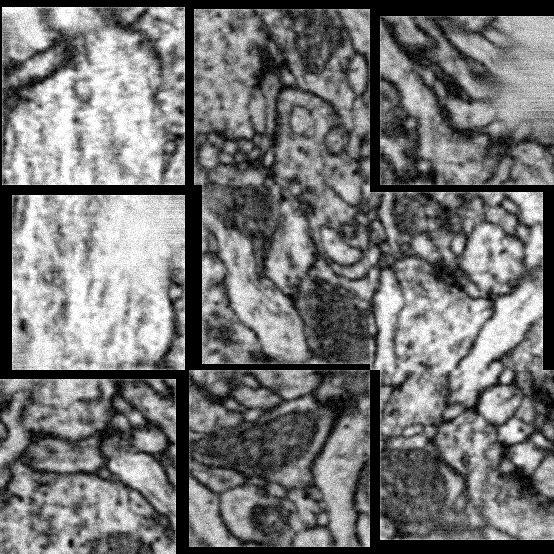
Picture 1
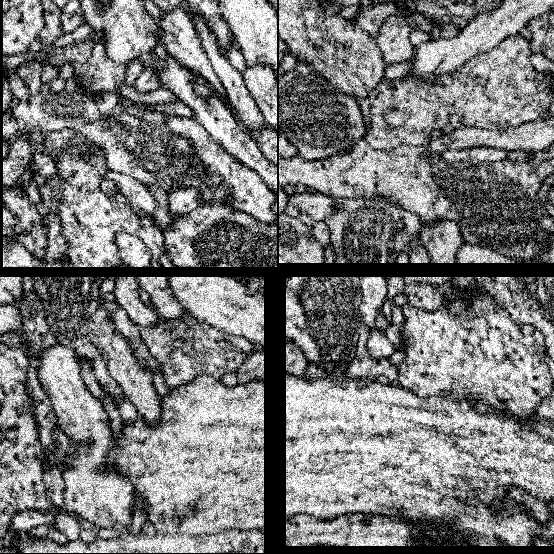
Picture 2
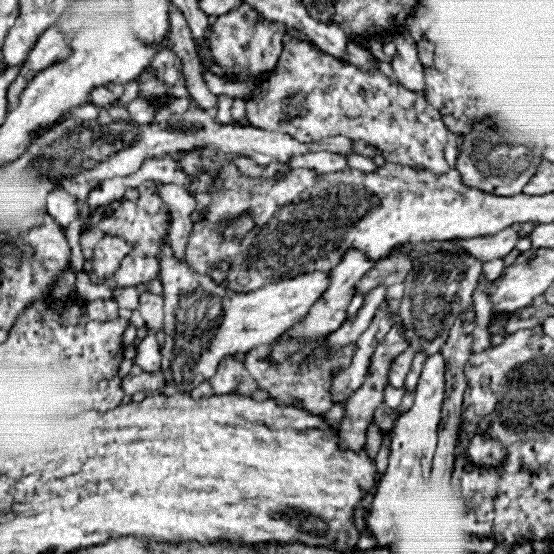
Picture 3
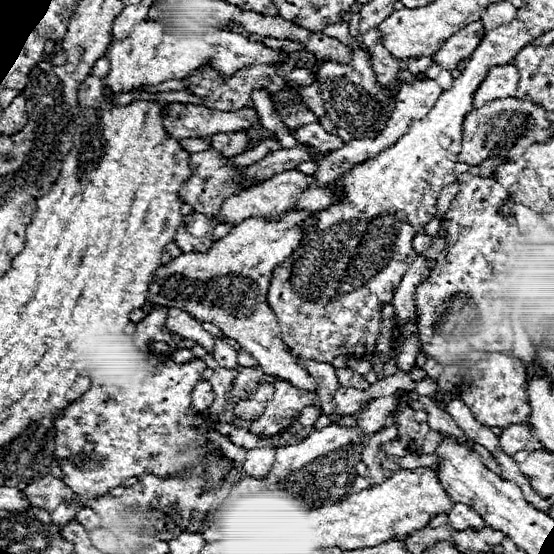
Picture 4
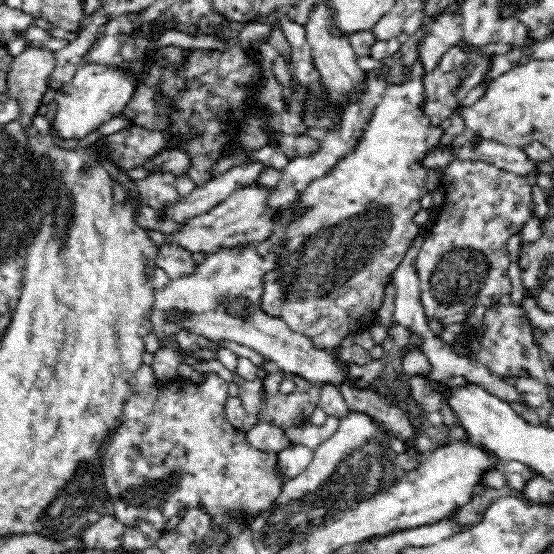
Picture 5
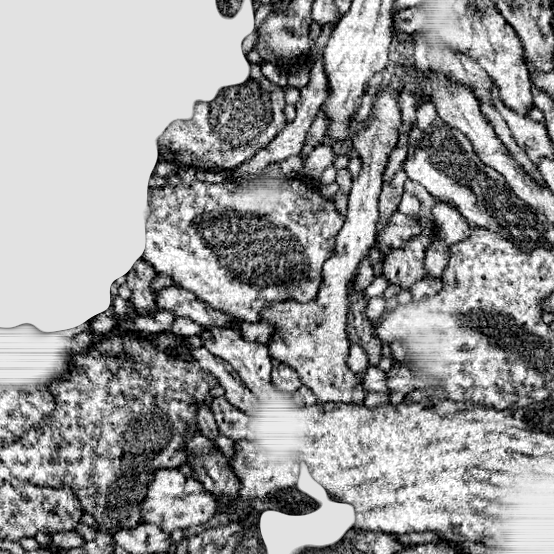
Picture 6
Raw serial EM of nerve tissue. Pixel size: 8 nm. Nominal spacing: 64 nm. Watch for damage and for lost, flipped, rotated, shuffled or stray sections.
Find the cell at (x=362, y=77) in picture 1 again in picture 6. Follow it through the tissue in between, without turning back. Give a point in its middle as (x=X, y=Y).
(x=451, y=226)

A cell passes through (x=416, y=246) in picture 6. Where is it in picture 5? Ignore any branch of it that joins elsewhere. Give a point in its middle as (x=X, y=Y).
(x=250, y=394)

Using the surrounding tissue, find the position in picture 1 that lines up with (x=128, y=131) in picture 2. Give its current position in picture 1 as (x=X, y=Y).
(x=405, y=142)

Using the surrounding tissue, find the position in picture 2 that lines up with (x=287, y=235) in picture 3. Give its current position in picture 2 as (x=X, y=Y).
(x=513, y=213)

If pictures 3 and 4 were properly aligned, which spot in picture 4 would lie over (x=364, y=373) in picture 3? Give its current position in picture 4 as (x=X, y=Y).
(x=266, y=128)

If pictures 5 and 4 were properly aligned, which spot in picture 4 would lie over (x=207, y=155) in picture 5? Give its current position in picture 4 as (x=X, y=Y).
(x=252, y=138)

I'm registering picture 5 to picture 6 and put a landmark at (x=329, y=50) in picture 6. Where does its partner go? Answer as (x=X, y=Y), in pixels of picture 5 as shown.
(x=480, y=384)

